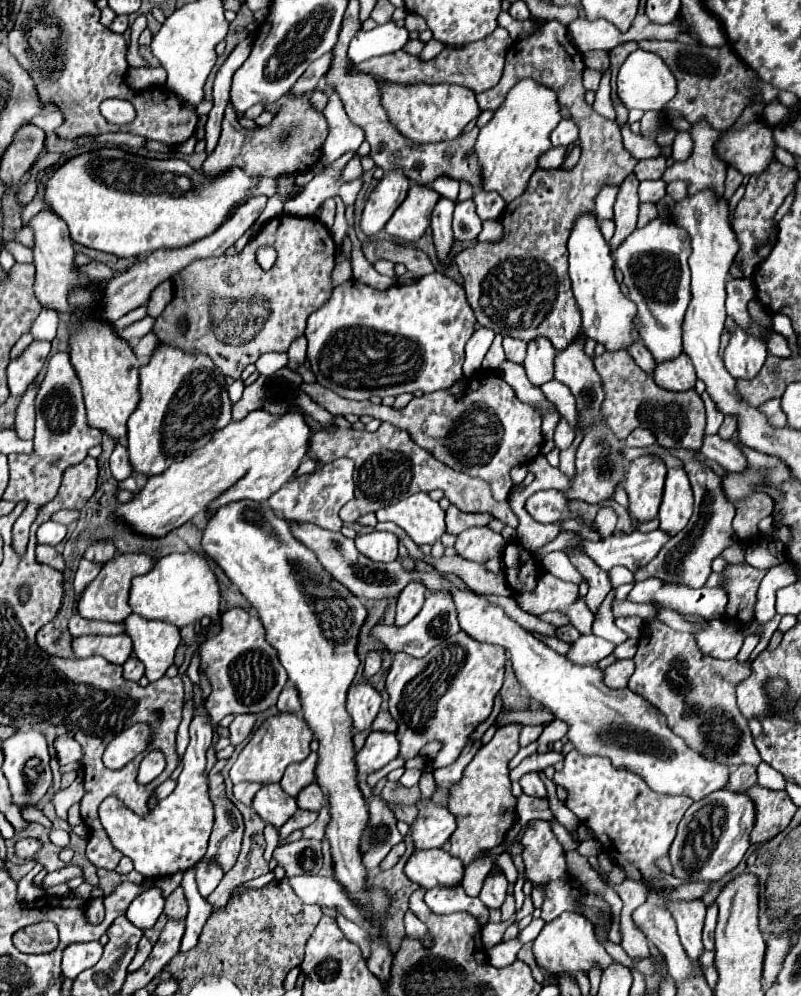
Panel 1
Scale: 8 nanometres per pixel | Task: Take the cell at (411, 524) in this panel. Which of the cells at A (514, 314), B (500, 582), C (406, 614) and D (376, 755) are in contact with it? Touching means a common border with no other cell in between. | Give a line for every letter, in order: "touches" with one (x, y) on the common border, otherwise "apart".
A: apart
B: touches (403, 531)
C: apart
D: apart

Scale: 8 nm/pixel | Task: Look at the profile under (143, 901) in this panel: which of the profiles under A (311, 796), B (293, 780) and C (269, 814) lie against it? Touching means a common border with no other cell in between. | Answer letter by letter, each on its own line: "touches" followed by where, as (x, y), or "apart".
A: apart
B: apart
C: apart

